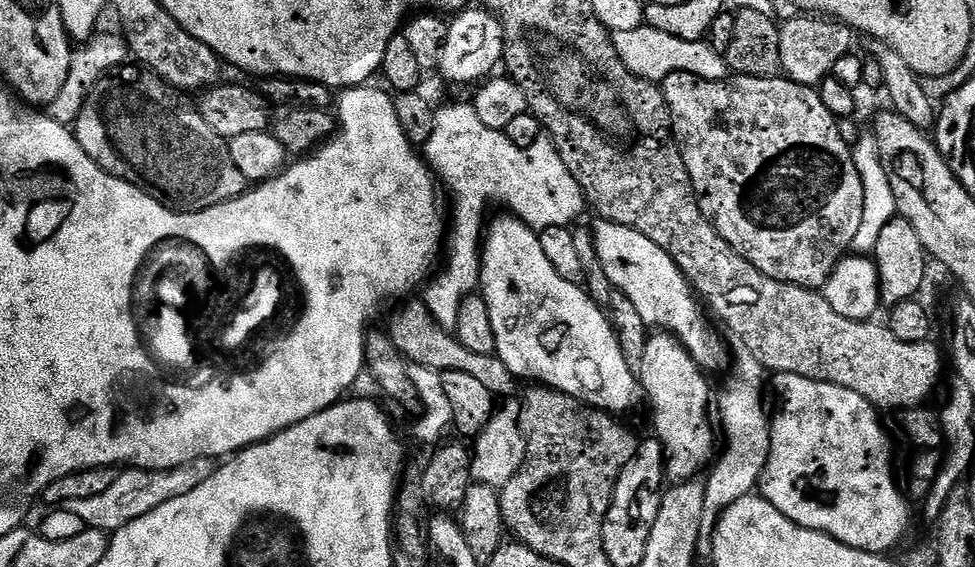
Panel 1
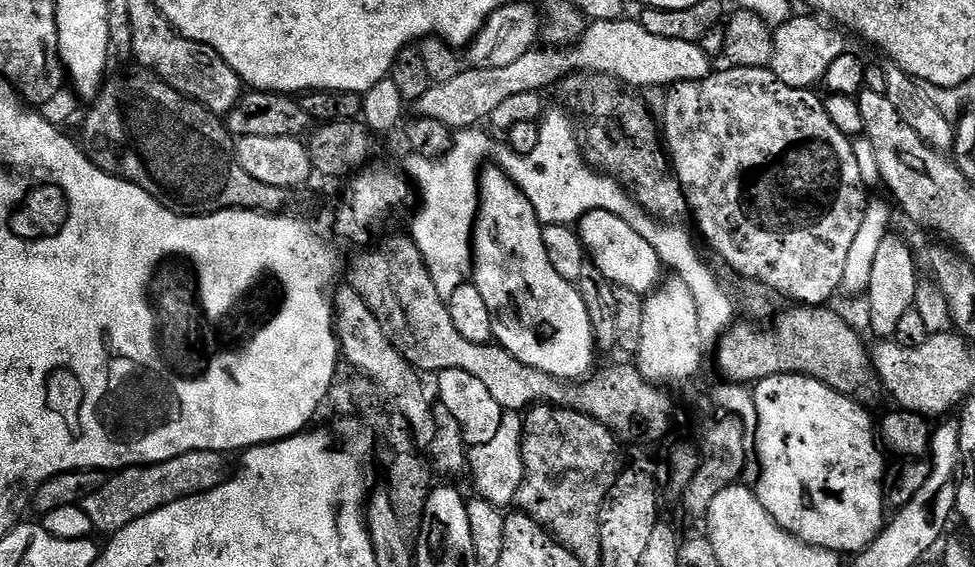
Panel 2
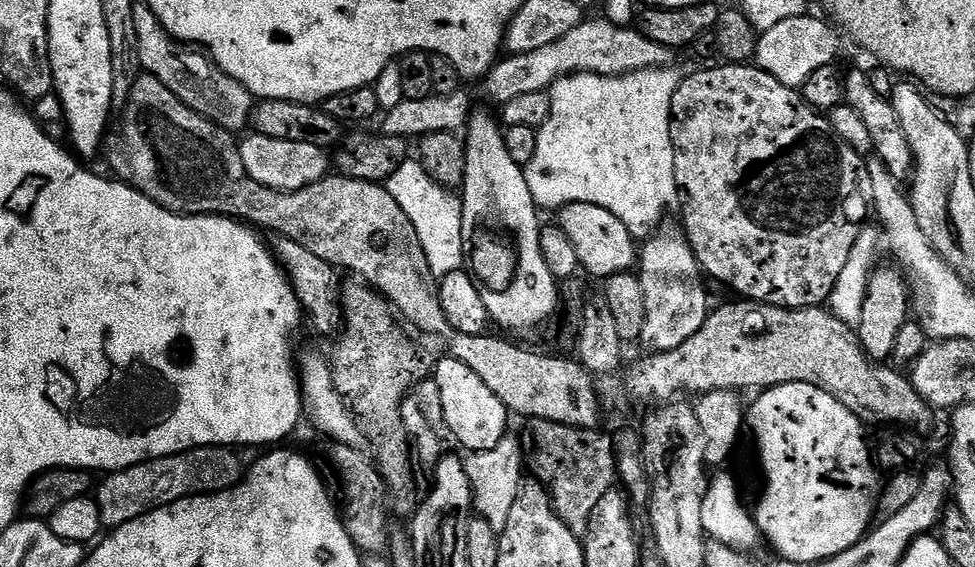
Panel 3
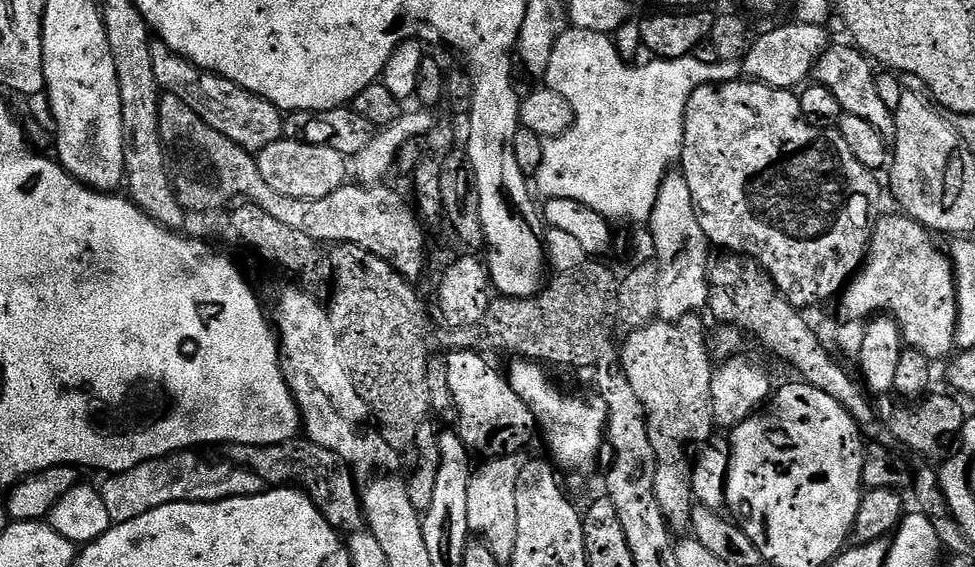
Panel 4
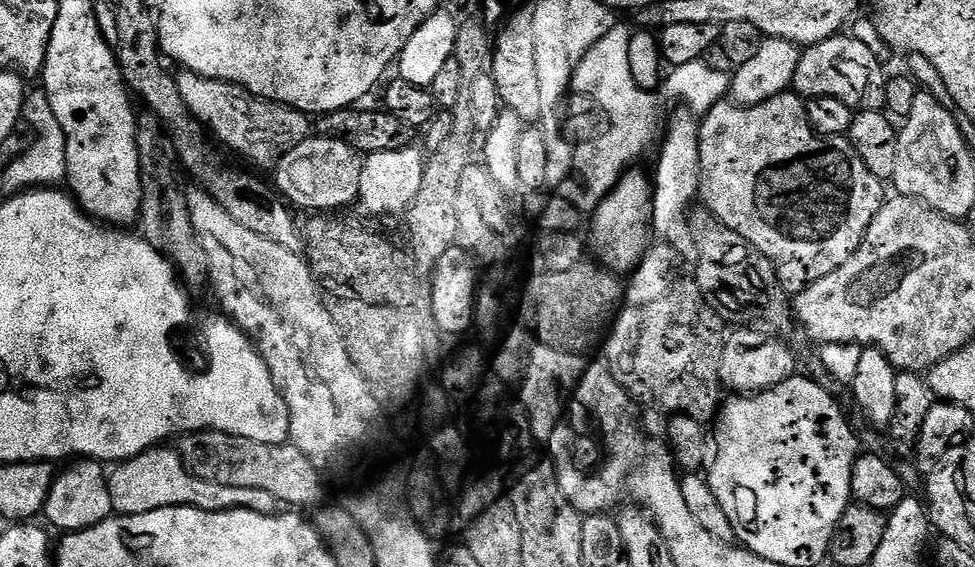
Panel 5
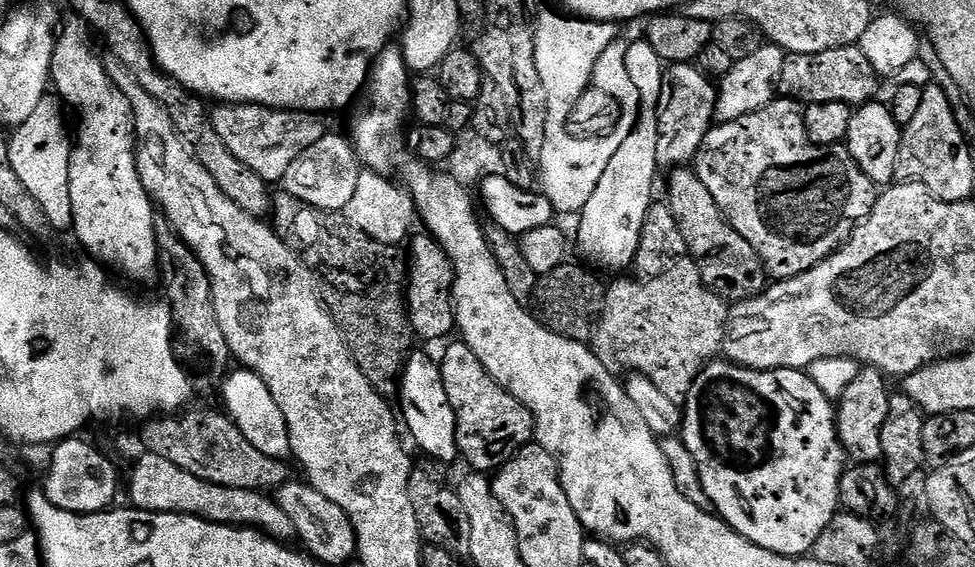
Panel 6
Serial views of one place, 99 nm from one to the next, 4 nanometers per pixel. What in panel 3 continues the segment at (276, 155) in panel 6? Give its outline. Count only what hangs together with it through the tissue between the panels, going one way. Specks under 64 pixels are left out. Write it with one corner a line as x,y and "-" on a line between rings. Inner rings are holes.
147,2
136,3
134,21
135,29
138,30
141,66
147,75
158,78
158,82
162,82
166,90
174,90
174,94
178,94
178,98
182,98
186,106
210,118
210,122
214,122
219,128
240,134
245,131
244,127
249,127
254,111
254,97
245,84
239,84
229,72
222,71
211,55
182,46
181,41
168,33
162,22
158,22
154,10
150,10

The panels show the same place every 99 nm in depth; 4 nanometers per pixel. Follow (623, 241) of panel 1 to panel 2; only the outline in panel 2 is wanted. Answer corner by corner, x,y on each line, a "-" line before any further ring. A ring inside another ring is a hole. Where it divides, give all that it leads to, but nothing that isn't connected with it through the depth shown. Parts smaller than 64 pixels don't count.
594,210
580,219
578,231
591,263
596,264
598,270
602,270
602,274
606,274
608,281
617,288
629,288
648,294
661,283
662,265
658,254
654,254
654,246
650,246
650,242
646,242
642,234
635,232
634,226
626,226
622,218
606,210

